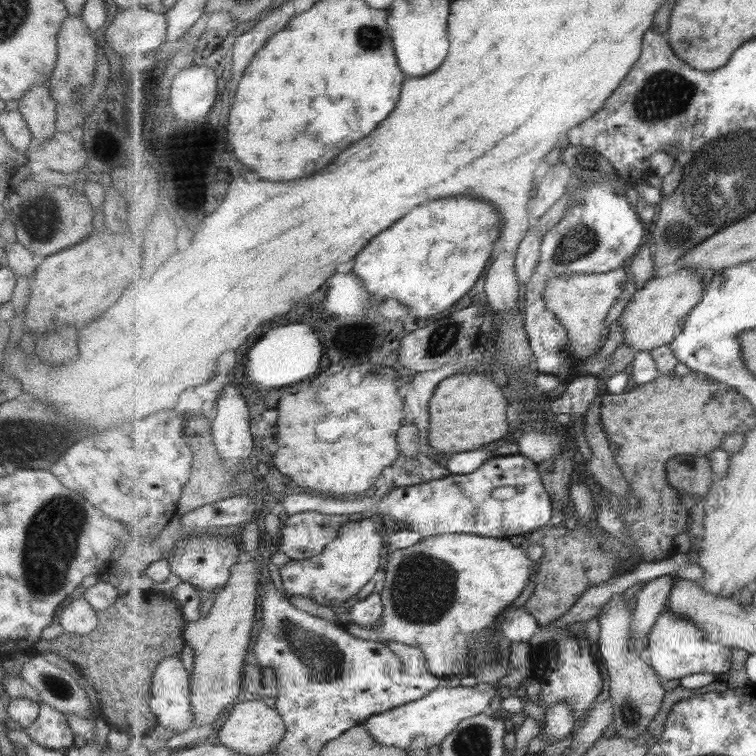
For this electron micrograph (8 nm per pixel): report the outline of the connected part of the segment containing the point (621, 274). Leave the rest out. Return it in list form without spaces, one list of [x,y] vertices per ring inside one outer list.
[[[628,267],[611,272],[593,274],[566,274],[552,278],[544,295],[547,306],[552,310],[568,330],[568,341],[575,360],[585,361],[600,352],[600,348],[610,336],[607,332],[607,316],[611,308],[623,296],[629,282]]]

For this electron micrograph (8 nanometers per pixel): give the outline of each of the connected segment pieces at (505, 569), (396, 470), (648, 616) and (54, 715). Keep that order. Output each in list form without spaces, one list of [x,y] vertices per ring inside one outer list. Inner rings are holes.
[[[467,533],[432,536],[411,548],[390,549],[386,561],[381,575],[385,579],[381,593],[384,602],[382,623],[376,628],[364,628],[348,622],[343,627],[362,639],[394,640],[420,648],[426,654],[430,674],[442,678],[451,678],[455,672],[470,668],[470,646],[474,638],[494,634],[497,617],[523,594],[534,572],[530,553],[514,546],[509,539]]]
[[[423,453],[415,459],[400,454],[399,459],[391,467],[391,472],[394,474],[392,481],[395,487],[413,486],[451,476],[447,467],[432,464],[431,458]]]
[[[676,574],[661,576],[651,580],[639,590],[634,608],[634,624],[632,624],[634,630],[632,651],[647,653],[651,629],[659,616],[668,608],[668,598],[677,579],[679,576]]]
[[[39,702],[37,719],[31,725],[23,728],[23,730],[33,742],[45,748],[69,748],[73,747],[74,734],[66,721],[67,719],[65,719],[63,713],[50,708],[43,702]]]

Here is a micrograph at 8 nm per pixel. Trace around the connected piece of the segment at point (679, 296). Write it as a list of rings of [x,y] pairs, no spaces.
[[[684,267],[665,277],[654,277],[641,292],[635,292],[633,299],[619,316],[625,327],[624,342],[633,348],[652,351],[654,348],[670,345],[682,332],[689,315],[702,302],[706,294],[700,272]]]

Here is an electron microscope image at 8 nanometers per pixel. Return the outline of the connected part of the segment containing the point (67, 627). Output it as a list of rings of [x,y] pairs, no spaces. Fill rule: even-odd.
[[[82,596],[64,607],[56,620],[65,633],[86,635],[98,623],[96,611]]]

